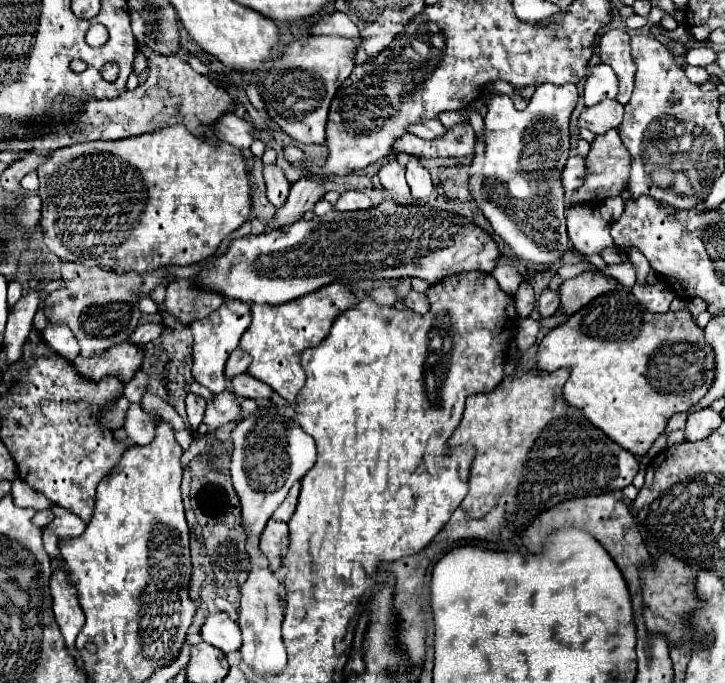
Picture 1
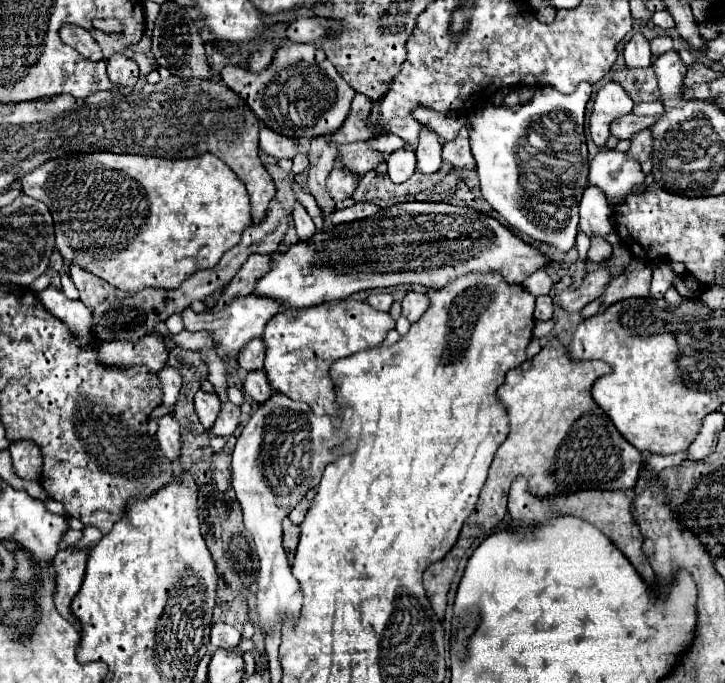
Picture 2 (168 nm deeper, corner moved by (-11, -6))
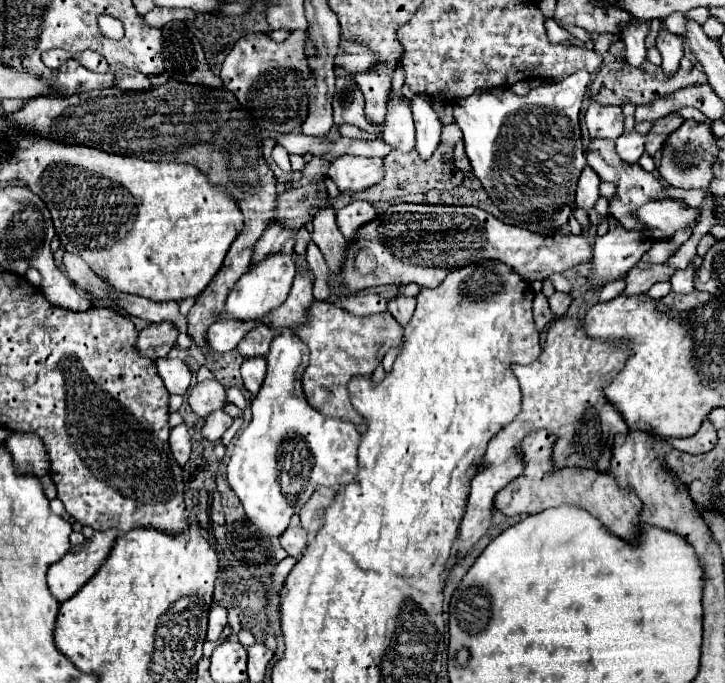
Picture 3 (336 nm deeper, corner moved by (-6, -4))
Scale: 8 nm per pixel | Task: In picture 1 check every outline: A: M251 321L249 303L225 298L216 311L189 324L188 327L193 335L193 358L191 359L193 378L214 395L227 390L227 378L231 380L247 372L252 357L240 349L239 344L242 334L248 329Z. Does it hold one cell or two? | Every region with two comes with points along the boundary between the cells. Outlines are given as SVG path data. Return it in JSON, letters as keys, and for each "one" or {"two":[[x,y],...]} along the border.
{"A":{"two":[[239,346],[225,361],[223,373],[227,377]]}}

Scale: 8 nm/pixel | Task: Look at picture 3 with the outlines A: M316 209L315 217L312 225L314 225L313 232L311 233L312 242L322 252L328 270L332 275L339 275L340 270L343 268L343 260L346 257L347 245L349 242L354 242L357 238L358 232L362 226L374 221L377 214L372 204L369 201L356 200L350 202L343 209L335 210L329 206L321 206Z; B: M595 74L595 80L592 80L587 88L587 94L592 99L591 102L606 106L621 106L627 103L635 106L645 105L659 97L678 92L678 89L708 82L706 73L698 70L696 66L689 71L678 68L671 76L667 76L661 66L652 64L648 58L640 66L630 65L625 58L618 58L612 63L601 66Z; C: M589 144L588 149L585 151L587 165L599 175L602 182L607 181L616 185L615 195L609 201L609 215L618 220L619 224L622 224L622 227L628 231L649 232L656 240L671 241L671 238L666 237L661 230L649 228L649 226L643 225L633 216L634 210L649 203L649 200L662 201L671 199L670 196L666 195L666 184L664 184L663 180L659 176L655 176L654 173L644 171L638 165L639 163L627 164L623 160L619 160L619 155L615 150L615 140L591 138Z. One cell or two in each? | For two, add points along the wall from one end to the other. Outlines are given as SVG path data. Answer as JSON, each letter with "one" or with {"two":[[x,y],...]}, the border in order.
{"A":{"two":[[336,210],[335,220],[337,227],[348,242]]},"B":"one","C":"one"}

